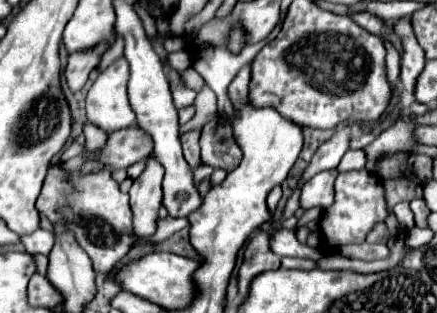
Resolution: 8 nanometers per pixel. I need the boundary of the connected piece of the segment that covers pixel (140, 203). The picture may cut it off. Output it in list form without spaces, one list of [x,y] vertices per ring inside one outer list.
[[[154,158],[146,160],[146,170],[138,176],[130,188],[130,206],[132,206],[132,226],[134,236],[138,238],[134,246],[146,246],[154,236],[158,224],[158,210],[162,206],[162,176],[164,170]]]

